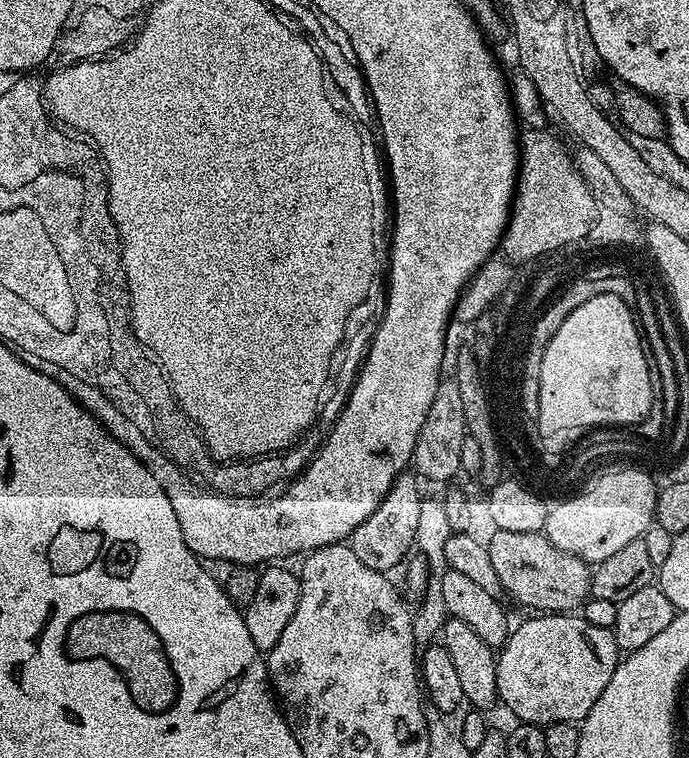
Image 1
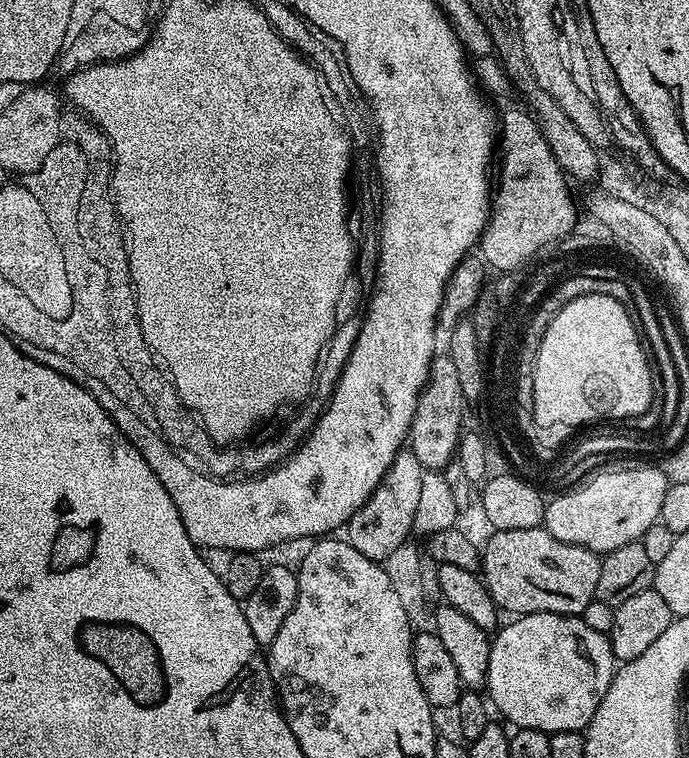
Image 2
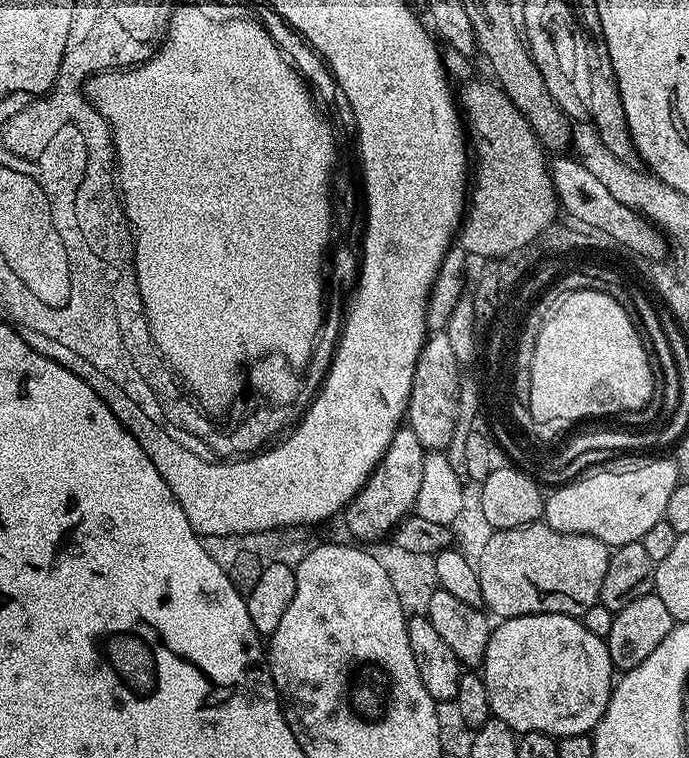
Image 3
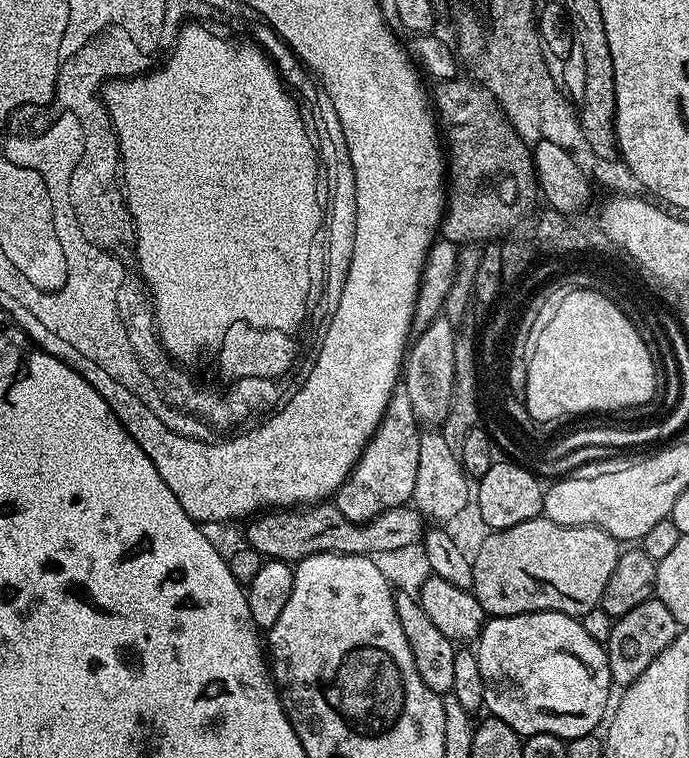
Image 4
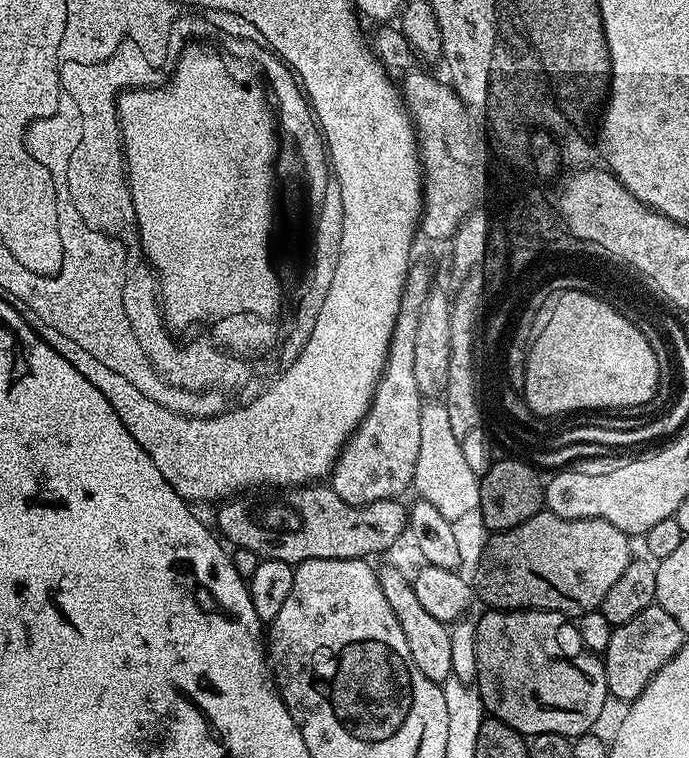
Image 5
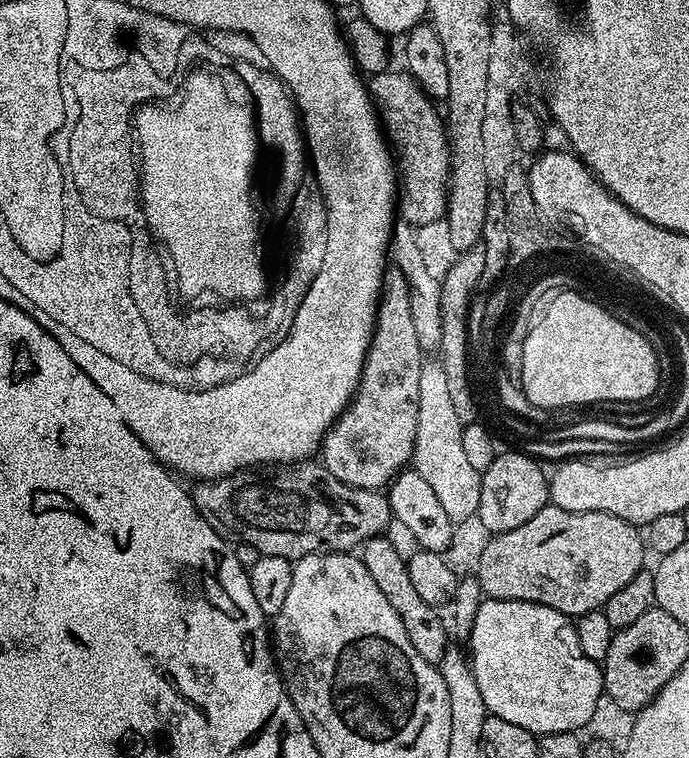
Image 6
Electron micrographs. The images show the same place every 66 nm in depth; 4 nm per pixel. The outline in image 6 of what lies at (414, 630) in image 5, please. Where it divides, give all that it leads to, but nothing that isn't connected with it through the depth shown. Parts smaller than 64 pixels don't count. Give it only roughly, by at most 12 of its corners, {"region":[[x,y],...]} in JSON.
{"region":[[386,535],[362,546],[414,650],[439,665],[450,645],[439,611],[422,602],[408,562]]}

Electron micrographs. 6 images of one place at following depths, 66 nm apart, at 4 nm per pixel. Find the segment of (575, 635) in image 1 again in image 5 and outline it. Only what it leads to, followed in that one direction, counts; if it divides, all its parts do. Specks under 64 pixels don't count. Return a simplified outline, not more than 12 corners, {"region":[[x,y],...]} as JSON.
{"region":[[488,610],[481,700],[525,738],[591,732],[604,661],[560,612]]}

